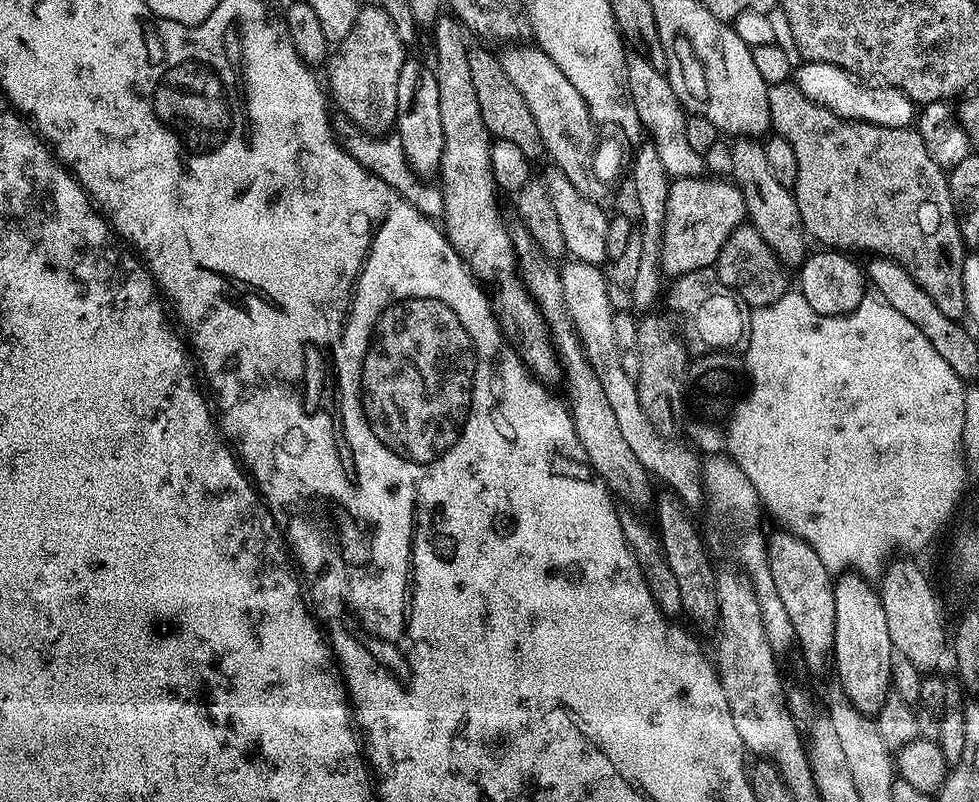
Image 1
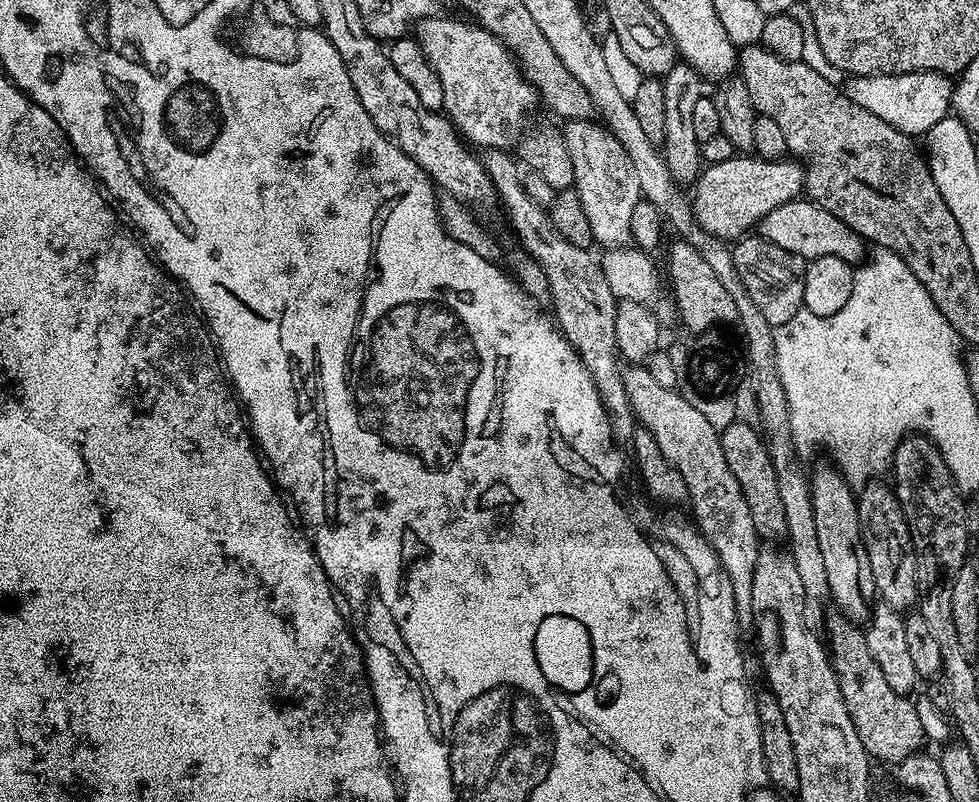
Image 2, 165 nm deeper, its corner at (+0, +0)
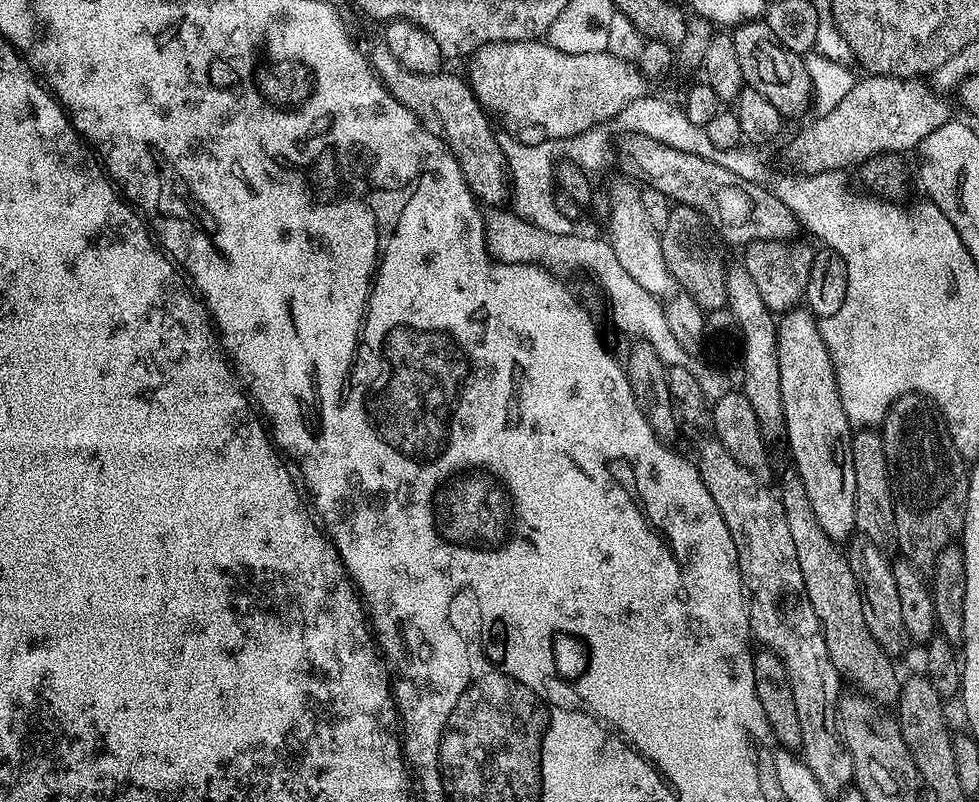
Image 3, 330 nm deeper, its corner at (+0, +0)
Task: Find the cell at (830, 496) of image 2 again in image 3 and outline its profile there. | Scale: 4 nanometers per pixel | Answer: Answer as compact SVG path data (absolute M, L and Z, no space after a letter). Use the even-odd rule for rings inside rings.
M797 306L779 317L776 353L784 411L782 428L788 431L791 463L806 488L819 525L832 540L847 541L856 532L852 457L854 425L846 418L846 410L842 410L832 355L820 333L817 317L807 307Z

